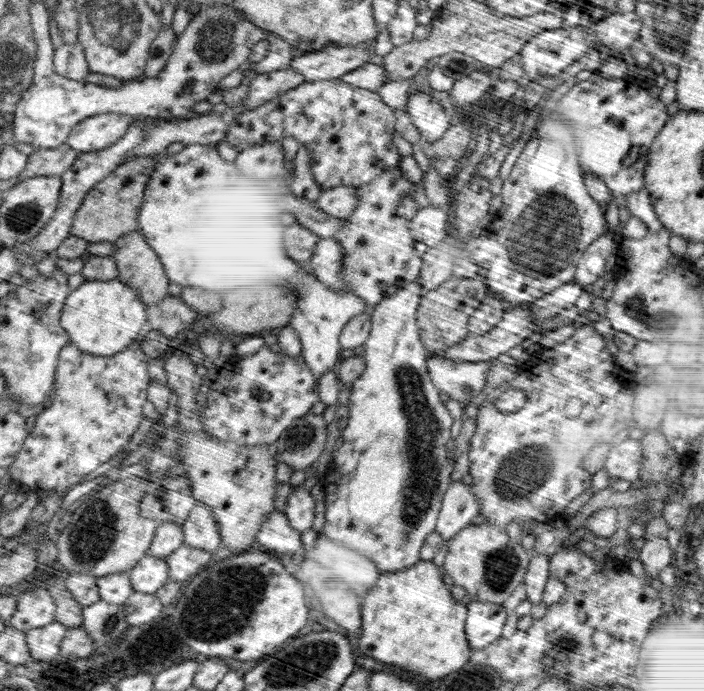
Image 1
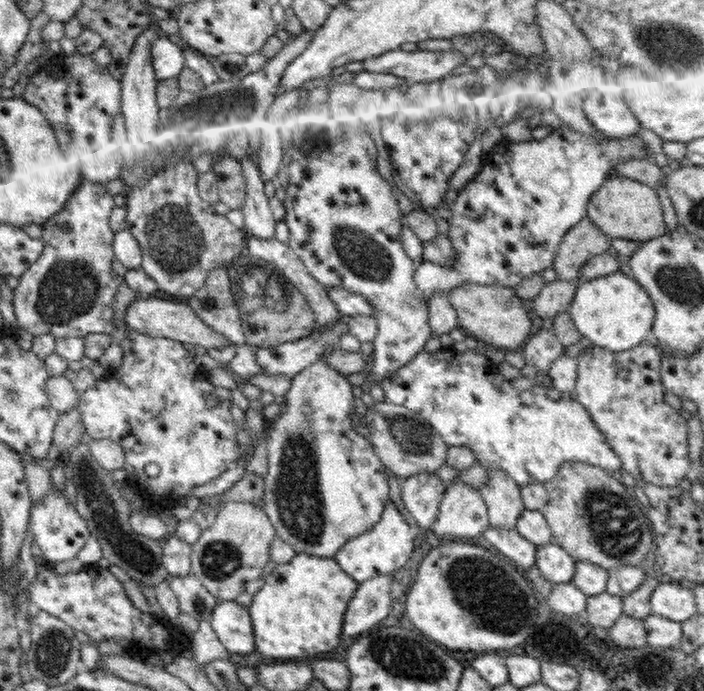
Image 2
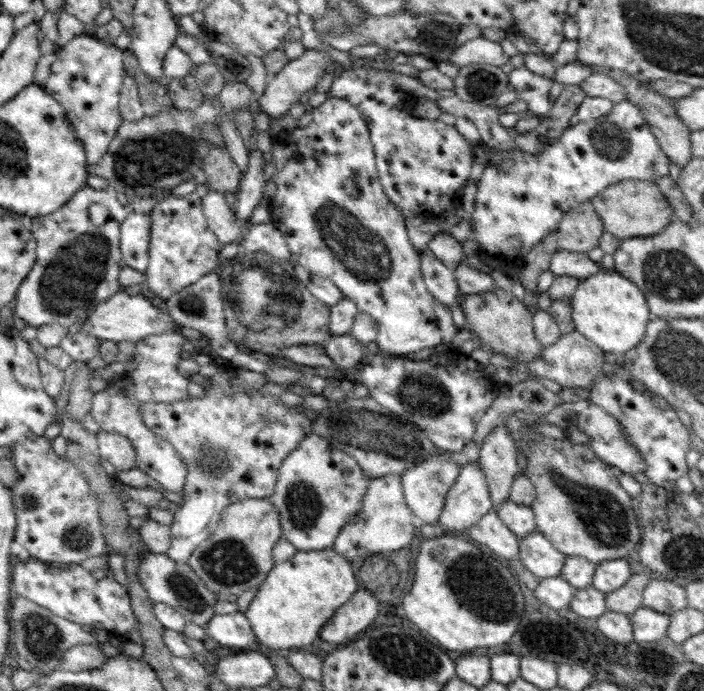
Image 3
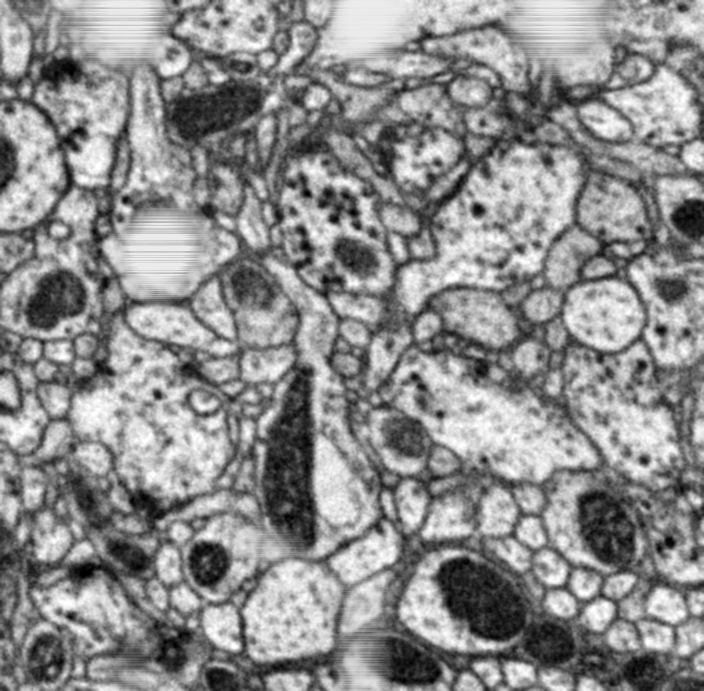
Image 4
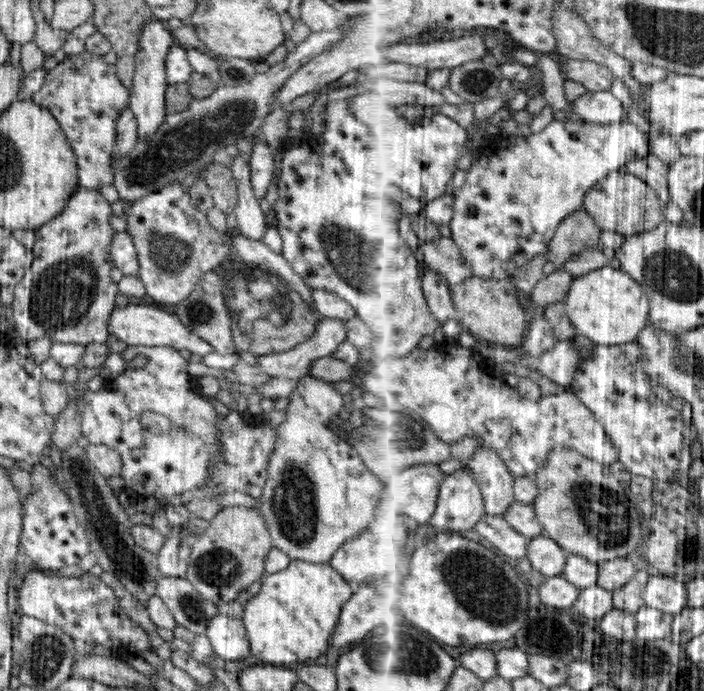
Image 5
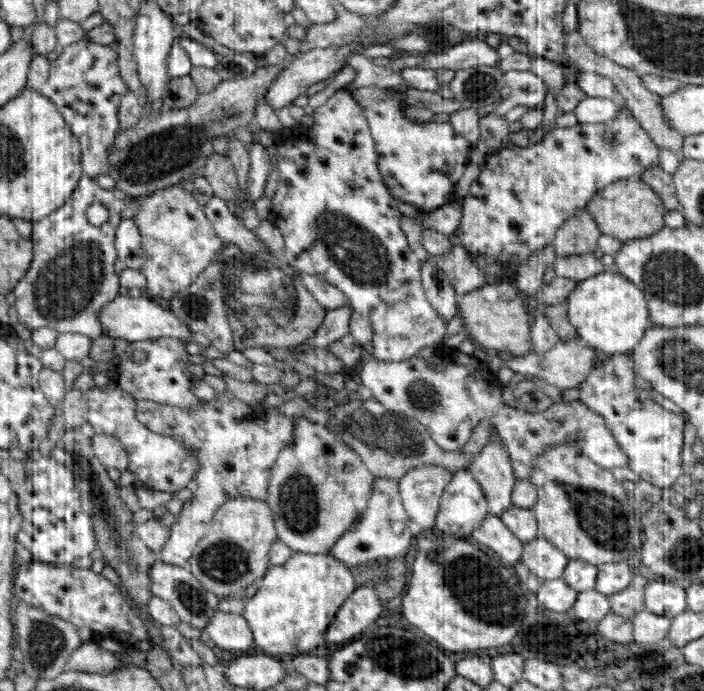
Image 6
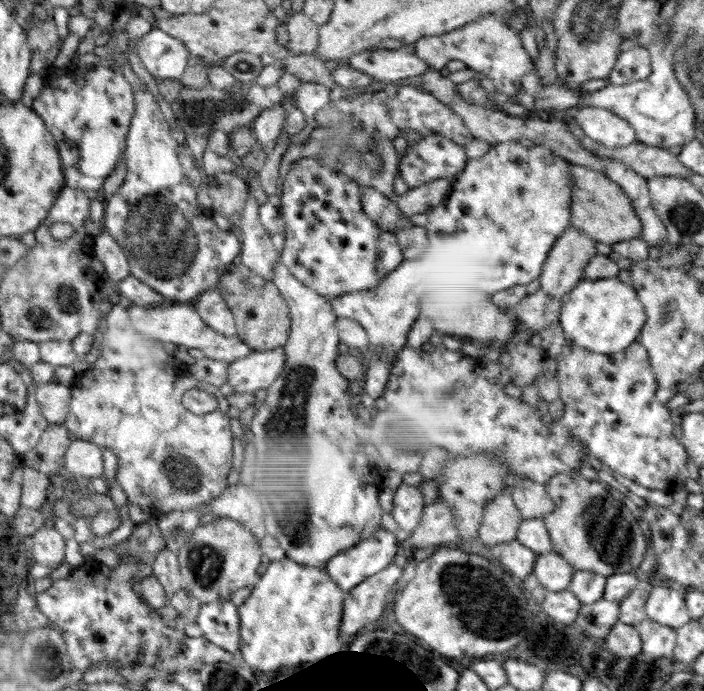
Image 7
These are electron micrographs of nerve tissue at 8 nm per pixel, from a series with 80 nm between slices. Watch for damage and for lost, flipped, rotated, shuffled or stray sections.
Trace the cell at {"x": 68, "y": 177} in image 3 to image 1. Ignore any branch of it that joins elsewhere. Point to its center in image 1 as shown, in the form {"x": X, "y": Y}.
{"x": 703, "y": 182}

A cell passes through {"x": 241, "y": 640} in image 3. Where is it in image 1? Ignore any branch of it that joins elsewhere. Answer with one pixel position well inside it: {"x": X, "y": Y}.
{"x": 484, "y": 621}

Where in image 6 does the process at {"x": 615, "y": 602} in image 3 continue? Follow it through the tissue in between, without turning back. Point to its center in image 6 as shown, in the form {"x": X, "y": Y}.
{"x": 626, "y": 603}

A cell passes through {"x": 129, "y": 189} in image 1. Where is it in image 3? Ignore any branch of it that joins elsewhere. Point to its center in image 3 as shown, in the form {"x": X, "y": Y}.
{"x": 629, "y": 210}

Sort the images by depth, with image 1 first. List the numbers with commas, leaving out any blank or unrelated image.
1, 7, 4, 2, 5, 6, 3

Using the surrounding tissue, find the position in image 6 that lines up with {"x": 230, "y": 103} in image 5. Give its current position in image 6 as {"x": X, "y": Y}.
{"x": 230, "y": 97}

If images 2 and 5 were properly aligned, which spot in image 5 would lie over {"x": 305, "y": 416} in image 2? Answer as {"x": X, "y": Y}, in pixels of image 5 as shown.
{"x": 298, "y": 424}

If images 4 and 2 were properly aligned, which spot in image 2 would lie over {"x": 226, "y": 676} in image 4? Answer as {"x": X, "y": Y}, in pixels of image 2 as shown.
{"x": 233, "y": 674}

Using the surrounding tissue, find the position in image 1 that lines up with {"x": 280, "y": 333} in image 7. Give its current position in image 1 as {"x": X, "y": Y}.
{"x": 423, "y": 333}

